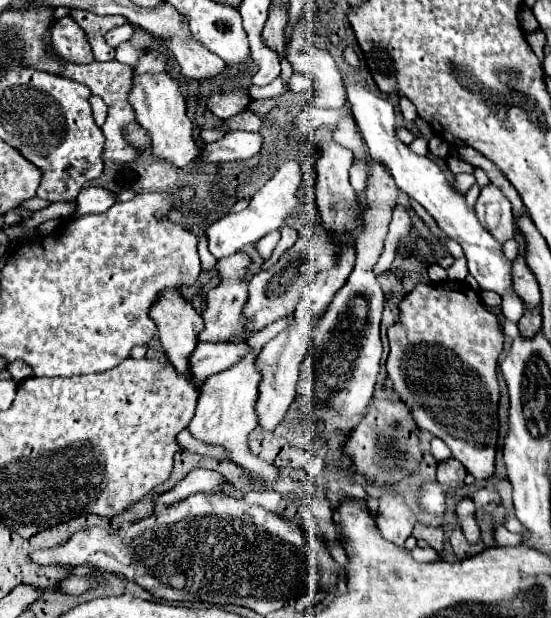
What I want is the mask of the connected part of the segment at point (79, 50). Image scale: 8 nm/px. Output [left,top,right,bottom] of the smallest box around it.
[52,17,94,63]

